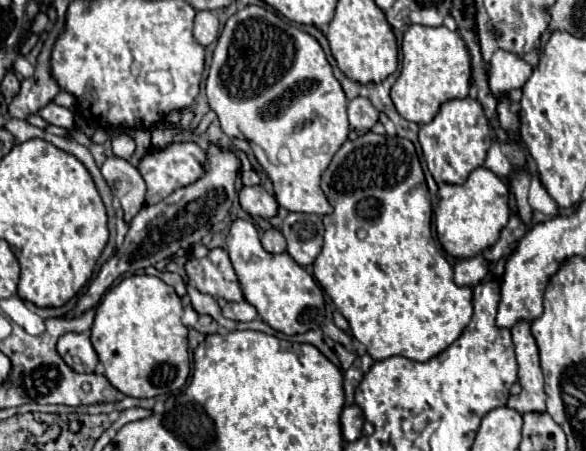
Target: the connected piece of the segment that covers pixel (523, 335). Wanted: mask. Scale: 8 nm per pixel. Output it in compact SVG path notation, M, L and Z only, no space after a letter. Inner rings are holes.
M519 321L511 327L515 355L519 363L519 383L521 393L511 397L507 407L527 413L527 411L545 411L545 391L543 391L543 373L539 367L539 349L531 335L531 321Z

